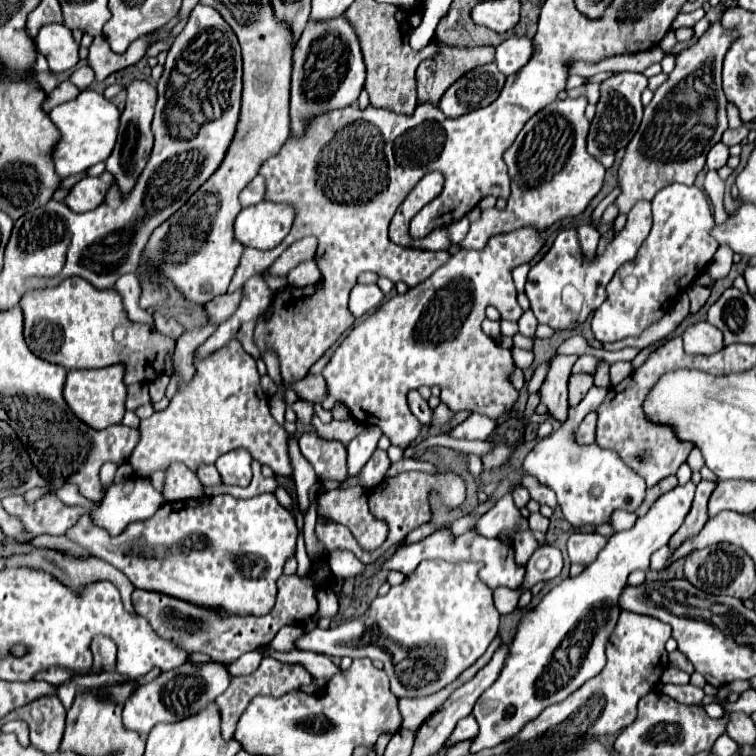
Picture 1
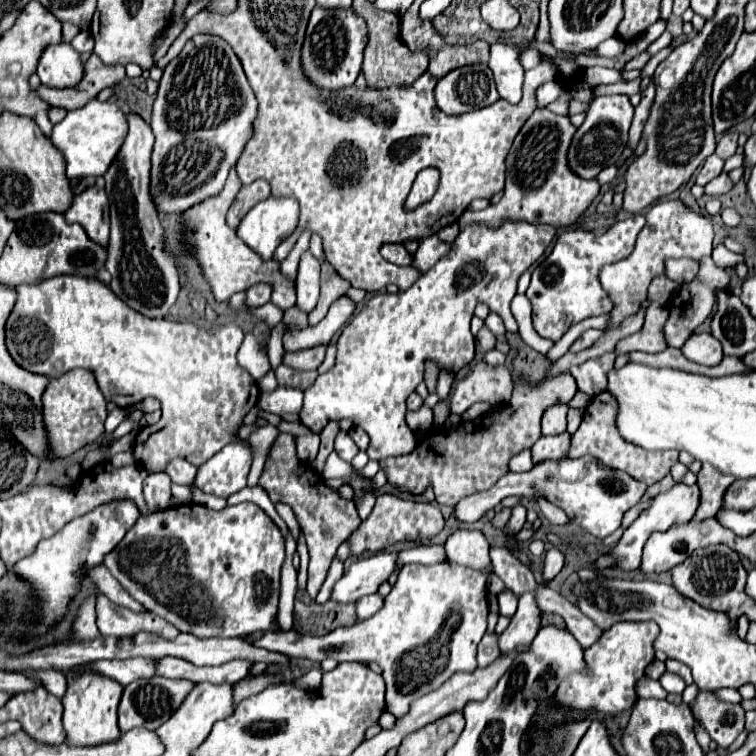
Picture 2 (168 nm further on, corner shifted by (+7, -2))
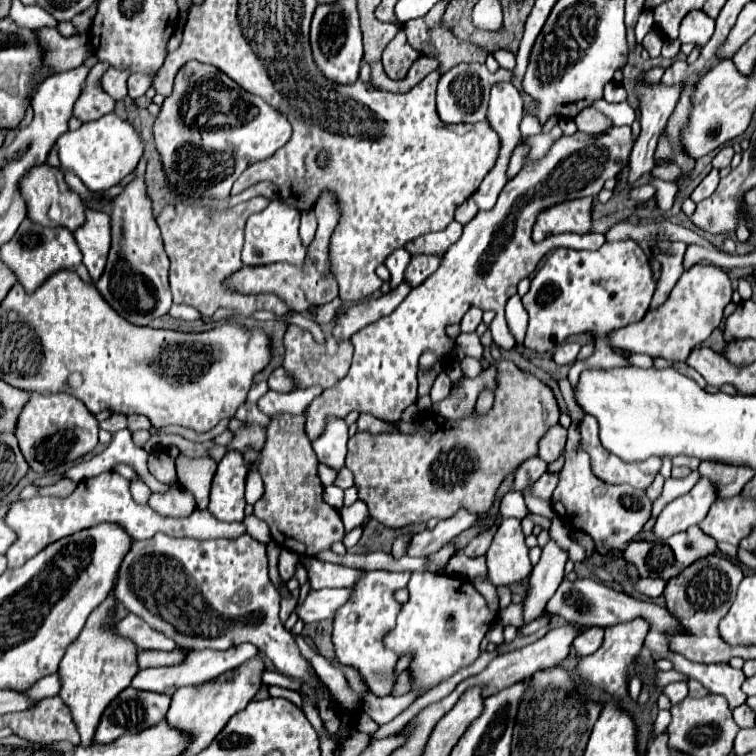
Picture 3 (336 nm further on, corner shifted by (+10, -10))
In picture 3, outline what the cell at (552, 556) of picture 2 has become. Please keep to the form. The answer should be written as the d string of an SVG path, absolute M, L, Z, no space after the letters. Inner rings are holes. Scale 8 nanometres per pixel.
M550 540L542 548L542 558L530 574L530 588L522 600L524 624L530 624L544 612L546 602L554 596L556 588L564 578L566 560L568 560L568 554L556 542Z

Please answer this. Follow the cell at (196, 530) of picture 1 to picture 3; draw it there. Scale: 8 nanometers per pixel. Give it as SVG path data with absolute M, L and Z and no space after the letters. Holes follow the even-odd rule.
M248 532L242 538L220 538L220 540L196 540L196 538L174 538L166 534L156 534L148 540L132 542L130 552L124 556L118 582L114 586L116 598L134 612L144 618L152 628L170 636L178 646L188 650L226 650L230 646L238 646L242 642L252 642L260 648L262 654L272 656L276 670L284 676L310 680L308 664L300 656L300 650L284 624L278 618L280 612L280 592L272 584L268 576L268 554L266 544L252 538Z

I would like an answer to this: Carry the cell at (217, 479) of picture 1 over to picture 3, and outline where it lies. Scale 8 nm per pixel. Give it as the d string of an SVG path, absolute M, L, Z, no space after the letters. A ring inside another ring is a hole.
M156 452L156 454L150 454L148 458L148 470L154 478L158 478L160 482L176 482L178 476L176 476L176 460L164 452Z

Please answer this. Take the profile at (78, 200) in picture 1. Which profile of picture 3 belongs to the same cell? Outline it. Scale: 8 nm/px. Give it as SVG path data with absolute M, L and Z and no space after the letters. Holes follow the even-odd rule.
M86 208L86 222L74 230L74 238L84 254L84 266L96 282L104 270L110 248L110 216L100 210Z

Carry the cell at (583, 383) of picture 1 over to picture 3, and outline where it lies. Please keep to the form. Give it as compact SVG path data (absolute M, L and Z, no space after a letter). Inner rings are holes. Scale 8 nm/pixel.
M504 360L504 362L498 362L498 388L496 388L496 394L494 394L494 406L488 414L484 416L476 416L472 414L470 418L464 418L464 420L458 420L458 422L442 422L436 432L430 432L430 420L424 422L424 428L416 434L396 434L396 432L388 432L388 434L368 434L368 432L358 432L354 434L350 440L348 440L348 452L346 456L346 468L350 468L354 472L354 482L358 484L358 496L360 500L364 500L368 504L368 510L370 510L370 516L380 520L382 524L390 526L390 528L402 528L406 524L414 524L414 522L428 522L430 518L448 518L452 516L458 508L466 508L470 512L476 512L476 514L482 514L486 512L492 502L494 502L494 494L498 492L498 486L502 484L502 478L506 478L506 474L514 472L526 458L538 454L538 440L540 436L558 422L558 416L560 416L560 408L558 408L558 402L556 402L556 396L552 392L550 386L542 384L536 376L528 374L528 372L522 372L514 362L510 360Z

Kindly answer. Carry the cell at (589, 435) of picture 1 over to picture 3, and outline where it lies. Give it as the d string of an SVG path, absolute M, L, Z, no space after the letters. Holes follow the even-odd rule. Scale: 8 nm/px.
M534 456L528 458L526 462L522 462L514 474L514 490L524 490L526 484L532 484L538 480L538 476L542 476L542 472L548 470L548 464L542 462L542 458Z

